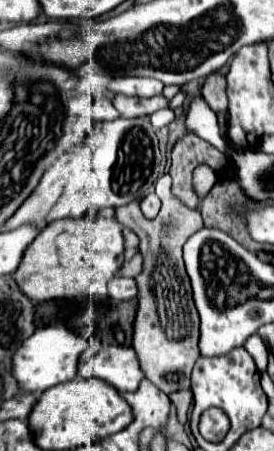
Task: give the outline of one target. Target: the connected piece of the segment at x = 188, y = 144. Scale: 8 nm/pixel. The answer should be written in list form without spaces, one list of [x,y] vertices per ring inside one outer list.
[[[182,137],[172,149],[172,193],[178,197],[186,207],[198,209],[198,197],[192,191],[192,171],[198,163],[208,163],[212,169],[224,167],[226,157],[214,149],[210,143],[202,141],[200,137]]]

